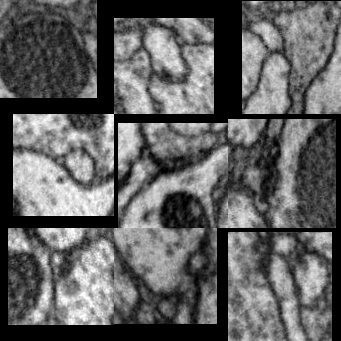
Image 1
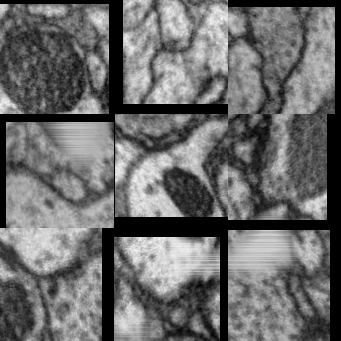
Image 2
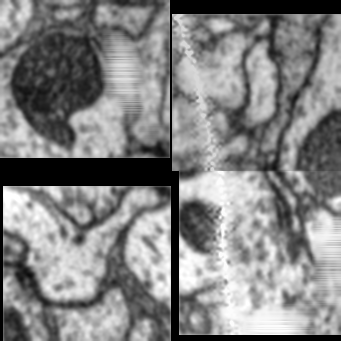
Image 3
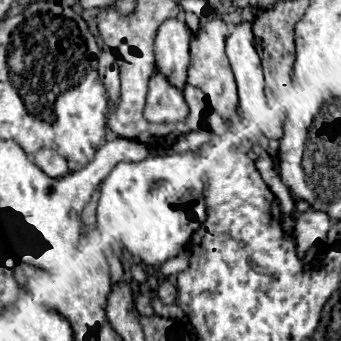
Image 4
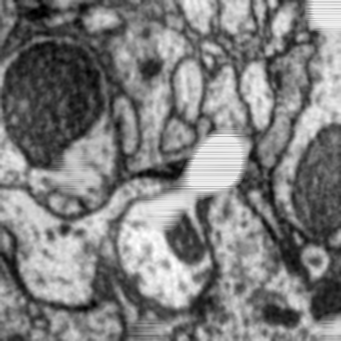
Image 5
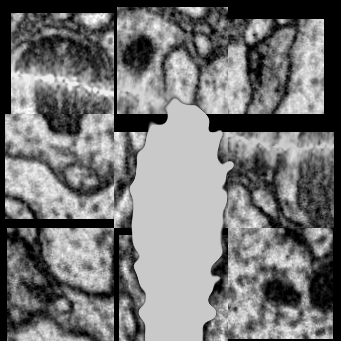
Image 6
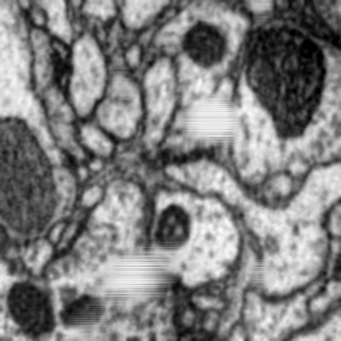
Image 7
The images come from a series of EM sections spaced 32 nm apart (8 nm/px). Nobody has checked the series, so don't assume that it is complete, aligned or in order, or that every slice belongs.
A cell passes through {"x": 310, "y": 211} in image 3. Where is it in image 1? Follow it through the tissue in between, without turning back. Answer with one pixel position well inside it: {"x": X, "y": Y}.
{"x": 311, "y": 272}

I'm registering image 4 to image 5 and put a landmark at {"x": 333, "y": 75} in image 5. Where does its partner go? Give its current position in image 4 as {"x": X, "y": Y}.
{"x": 319, "y": 42}

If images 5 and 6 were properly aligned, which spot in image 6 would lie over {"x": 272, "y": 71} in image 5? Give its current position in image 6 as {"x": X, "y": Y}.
{"x": 250, "y": 59}

